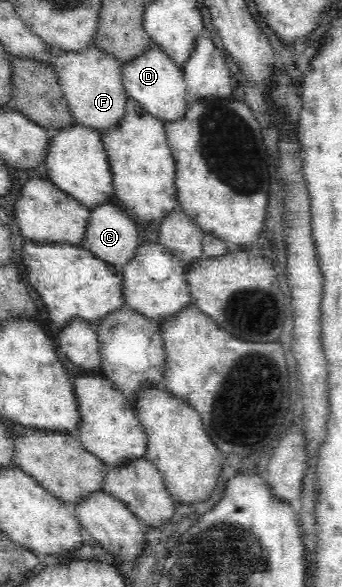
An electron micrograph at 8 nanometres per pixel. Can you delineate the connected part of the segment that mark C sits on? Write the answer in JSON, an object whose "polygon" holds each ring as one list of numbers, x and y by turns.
{"polygon":[[103,201,96,205,95,208,90,208,89,220,84,230,85,247,101,260,119,269,134,255,139,246,137,229,117,202]]}

